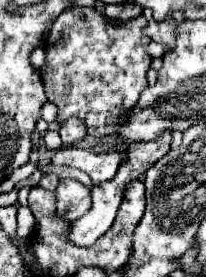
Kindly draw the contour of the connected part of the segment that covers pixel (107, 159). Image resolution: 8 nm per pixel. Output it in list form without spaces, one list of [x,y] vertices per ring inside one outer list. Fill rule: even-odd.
[[[73,146],[73,148],[57,150],[51,162],[57,166],[79,168],[91,176],[93,184],[101,184],[117,174],[117,168],[127,156],[129,156],[127,150],[109,150],[103,154],[95,154],[93,150],[81,150]]]

